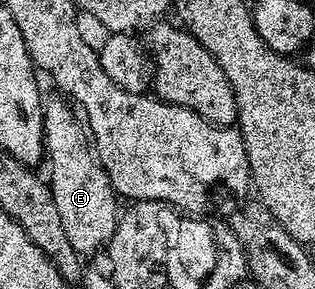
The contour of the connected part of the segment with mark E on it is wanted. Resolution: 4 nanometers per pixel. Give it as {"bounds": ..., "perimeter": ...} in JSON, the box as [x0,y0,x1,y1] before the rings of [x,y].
{"bounds":[42,96,118,254],"perimeter":[[[56,96],[50,97],[49,100],[47,97],[42,104],[44,150],[46,164],[52,167],[50,187],[54,206],[58,206],[62,230],[66,230],[66,242],[70,242],[77,254],[95,254],[114,234],[118,219],[118,197],[106,170],[100,165],[90,133],[77,109],[67,99]]]}

